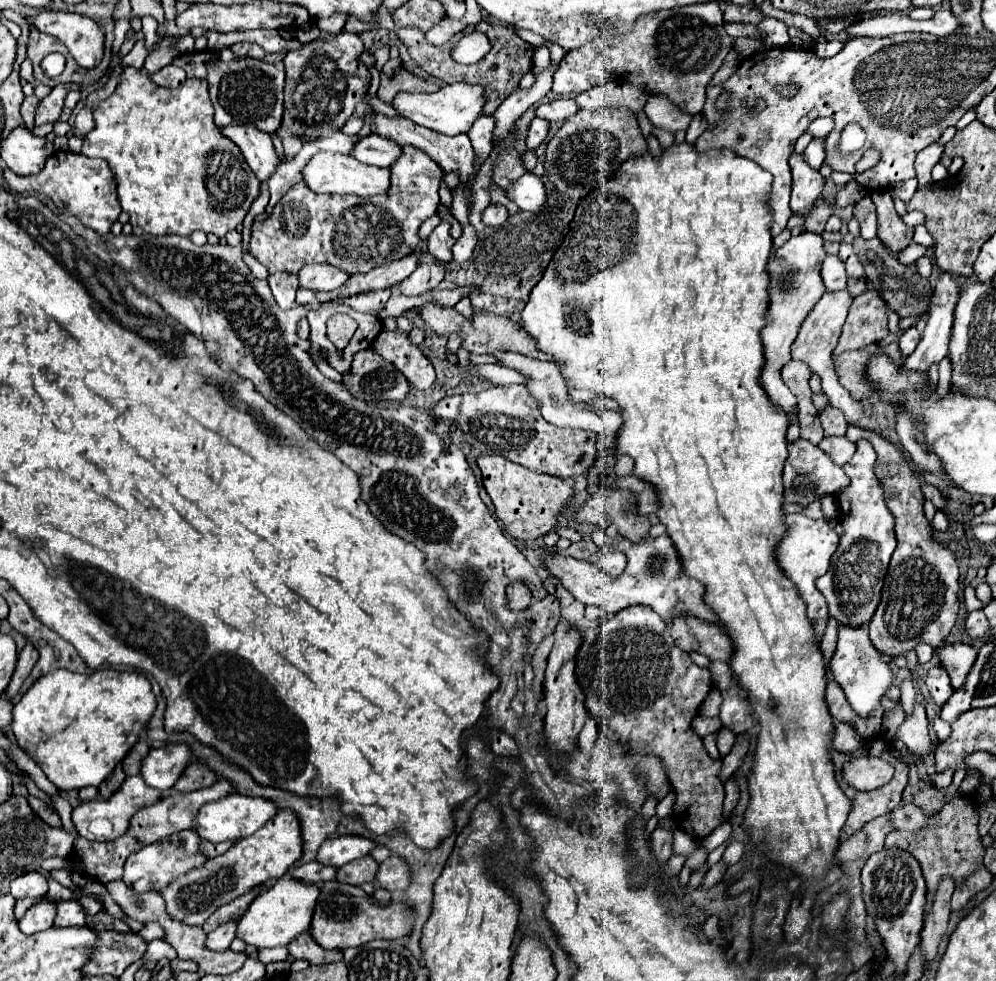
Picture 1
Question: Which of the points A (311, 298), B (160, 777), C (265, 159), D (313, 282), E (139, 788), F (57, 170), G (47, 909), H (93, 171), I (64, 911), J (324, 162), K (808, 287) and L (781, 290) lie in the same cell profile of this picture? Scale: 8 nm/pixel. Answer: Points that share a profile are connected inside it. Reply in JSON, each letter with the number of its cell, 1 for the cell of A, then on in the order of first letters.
{"A":1,"B":2,"C":3,"D":4,"E":5,"F":6,"G":7,"H":6,"I":8,"J":9,"K":10,"L":10}

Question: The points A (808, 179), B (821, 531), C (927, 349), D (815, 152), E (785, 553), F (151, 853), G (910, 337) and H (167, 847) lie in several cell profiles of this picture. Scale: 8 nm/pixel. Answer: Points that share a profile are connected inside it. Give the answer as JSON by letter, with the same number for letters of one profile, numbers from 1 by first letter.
{"A":1,"B":2,"C":3,"D":4,"E":2,"F":5,"G":6,"H":5}

